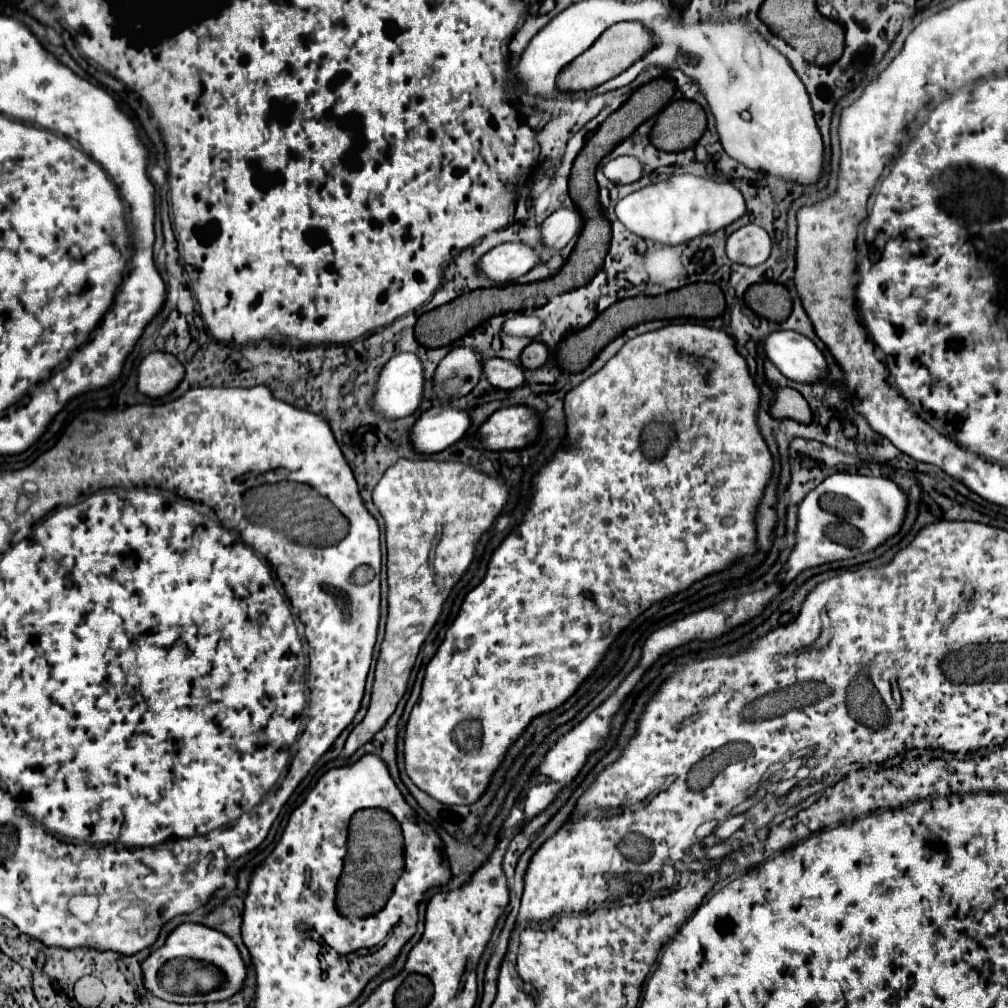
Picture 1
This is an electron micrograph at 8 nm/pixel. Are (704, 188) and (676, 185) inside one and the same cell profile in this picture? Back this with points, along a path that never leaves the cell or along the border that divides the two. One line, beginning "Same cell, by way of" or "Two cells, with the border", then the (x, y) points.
Same cell, by way of (690, 185)

